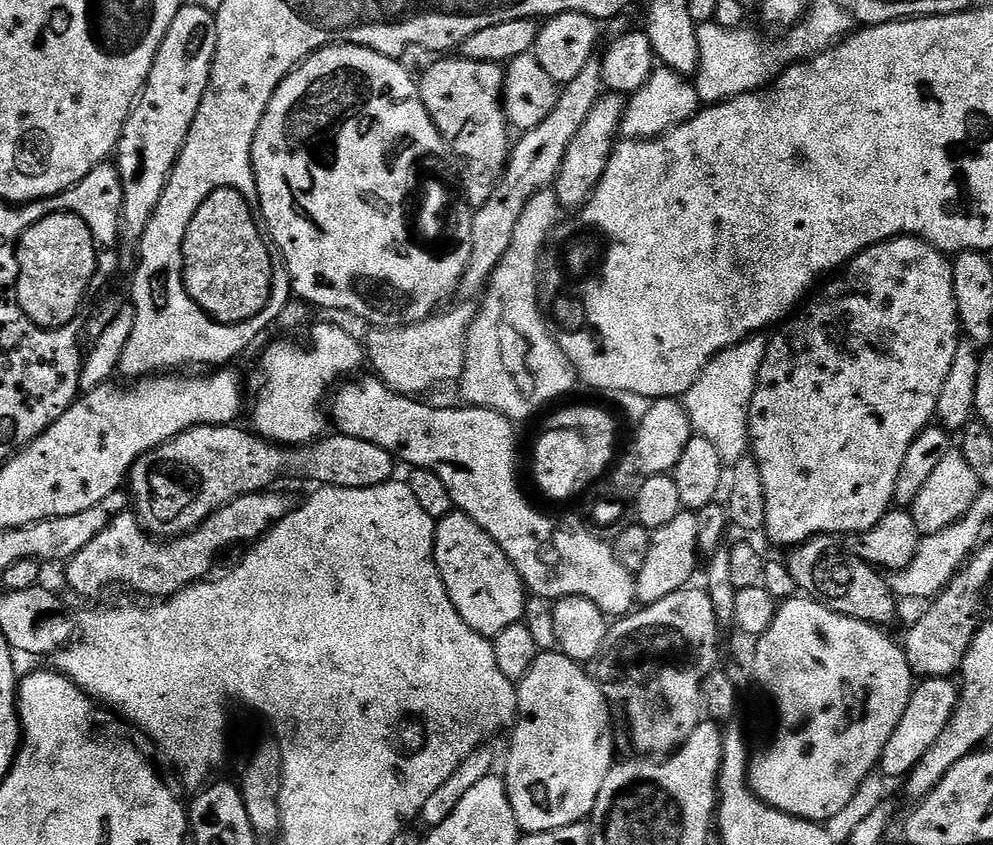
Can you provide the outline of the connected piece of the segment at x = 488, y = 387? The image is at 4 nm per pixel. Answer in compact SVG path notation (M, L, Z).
M552 190L539 192L528 203L510 238L510 248L493 270L479 301L479 311L468 328L464 372L458 381L463 403L489 408L513 422L534 415L543 404L566 395L578 380L572 363L556 341L545 309L540 309L542 253L550 233L557 227L556 212L560 211Z

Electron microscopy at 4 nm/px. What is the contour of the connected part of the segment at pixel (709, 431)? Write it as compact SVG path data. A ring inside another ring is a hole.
M763 335L751 336L735 344L725 352L720 352L704 367L702 374L690 386L690 390L682 398L684 409L692 423L695 435L706 438L706 442L714 445L714 450L722 458L725 466L739 462L743 456L749 455L748 415L750 402L754 398L754 390L758 382L758 374L762 362L766 358L768 340Z

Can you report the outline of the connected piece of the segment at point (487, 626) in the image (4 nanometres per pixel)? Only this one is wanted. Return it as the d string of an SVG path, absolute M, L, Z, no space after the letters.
M454 510L446 518L439 520L436 525L434 559L446 586L446 594L450 594L450 602L454 602L462 622L466 622L470 630L495 638L502 634L502 630L506 630L506 626L514 626L524 620L526 589L523 578L518 574L518 570L514 570L510 558L506 558L502 546L498 546L498 542L494 542L494 538L490 538L490 534L486 534L486 530L482 530L482 526L475 524L466 513Z

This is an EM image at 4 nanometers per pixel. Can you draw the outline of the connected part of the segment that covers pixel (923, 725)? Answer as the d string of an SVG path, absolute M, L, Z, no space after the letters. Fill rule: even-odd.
M921 679L912 689L912 697L906 706L906 714L902 714L902 722L894 726L894 734L890 734L890 742L886 742L882 750L878 765L879 771L888 778L891 776L907 777L908 773L914 770L914 766L922 762L922 754L926 754L926 750L930 750L930 746L938 742L942 730L946 730L956 709L957 699L958 688L951 679Z

